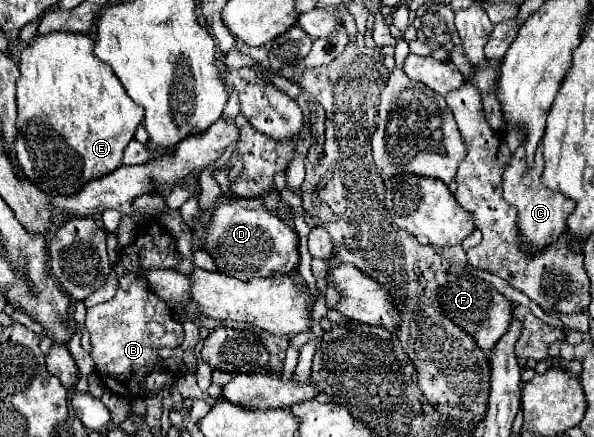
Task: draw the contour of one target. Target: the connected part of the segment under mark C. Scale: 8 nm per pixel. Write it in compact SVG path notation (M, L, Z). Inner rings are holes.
M520 145L508 169L504 171L504 199L518 207L518 227L520 227L520 241L528 245L530 251L540 251L552 241L556 241L566 231L566 219L574 211L574 201L564 197L558 191L550 191L542 185L542 171L544 171L544 159L540 151L534 157L534 165L526 165L526 149Z

